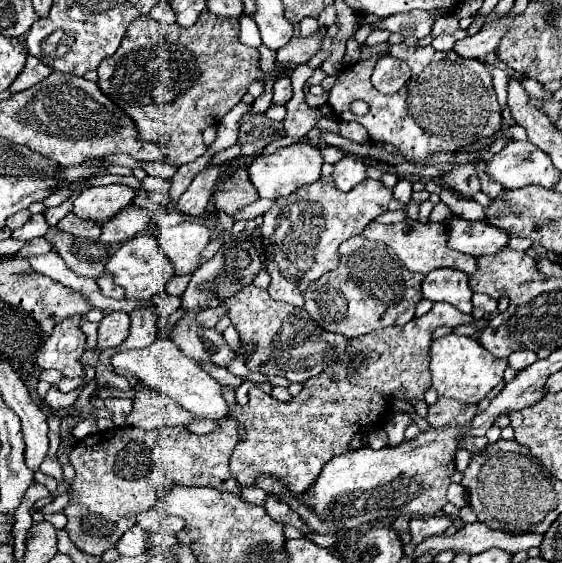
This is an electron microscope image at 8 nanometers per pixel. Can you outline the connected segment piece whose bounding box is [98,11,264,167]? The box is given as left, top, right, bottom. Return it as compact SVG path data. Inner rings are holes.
M204 11L192 27L184 29L178 23L166 25L152 15L144 15L132 21L116 53L100 63L98 85L132 115L140 139L162 145L168 163L178 167L206 151L202 131L216 125L240 103L248 83L264 83L258 59L258 51L238 39L238 19L220 19Z

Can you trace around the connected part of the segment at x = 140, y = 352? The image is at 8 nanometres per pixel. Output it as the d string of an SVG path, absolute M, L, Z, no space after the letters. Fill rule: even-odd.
M158 337L152 345L144 347L144 349L128 349L128 351L116 351L110 357L112 367L116 369L128 369L134 377L138 377L144 385L158 389L166 395L170 395L176 403L180 403L186 411L198 415L198 417L206 417L206 419L222 419L228 413L228 405L222 399L220 393L220 385L218 381L206 373L196 361L188 359L178 347L176 343L168 337Z

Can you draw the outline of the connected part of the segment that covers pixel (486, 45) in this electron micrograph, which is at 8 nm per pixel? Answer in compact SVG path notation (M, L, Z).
M500 15L492 23L486 23L480 33L466 37L462 41L456 41L454 51L466 59L484 57L484 55L496 51L500 39L502 39L502 35L506 35L506 29L510 27L512 19L514 19L512 15Z

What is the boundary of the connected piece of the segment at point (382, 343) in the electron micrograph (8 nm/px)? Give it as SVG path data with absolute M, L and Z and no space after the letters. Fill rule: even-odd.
M434 303L434 307L426 315L414 317L410 323L402 327L384 327L380 331L370 331L368 335L350 339L344 355L338 355L336 363L330 365L320 375L306 379L302 383L302 391L290 401L280 401L254 385L248 391L250 403L246 407L234 409L236 419L246 427L246 439L236 445L236 449L232 451L232 459L230 459L230 471L236 477L236 481L240 485L252 485L258 473L270 473L282 479L290 491L296 491L296 493L308 491L308 487L316 483L320 469L334 455L342 455L350 451L350 443L354 435L358 435L360 431L368 433L386 423L386 417L392 411L394 399L402 399L402 401L424 399L424 393L430 387L428 349L430 349L430 339L432 339L434 329L440 325L448 325L454 329L464 323L476 323L476 327L482 329L486 325L486 319L476 321L472 315L464 315L448 303Z

